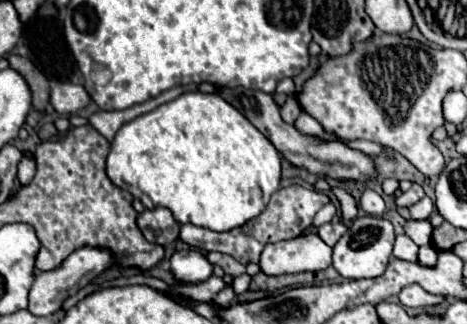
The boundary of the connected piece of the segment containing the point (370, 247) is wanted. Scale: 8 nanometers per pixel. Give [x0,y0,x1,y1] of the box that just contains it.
[333,216,395,280]

